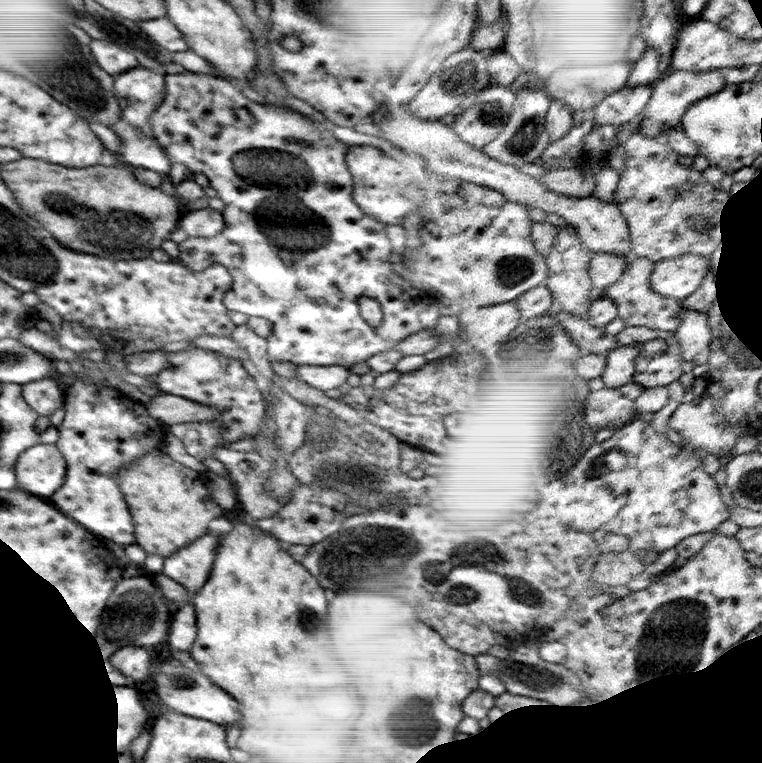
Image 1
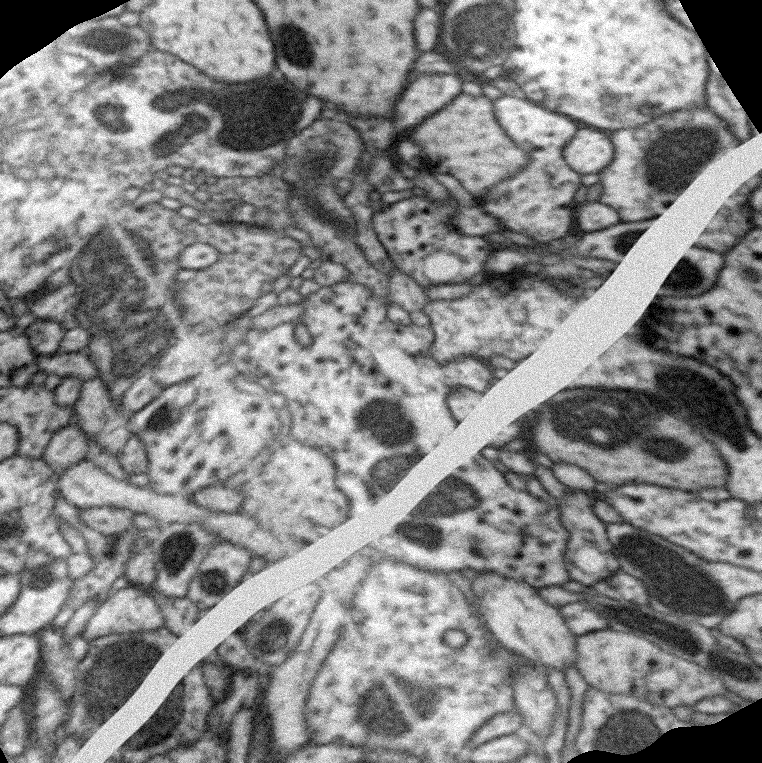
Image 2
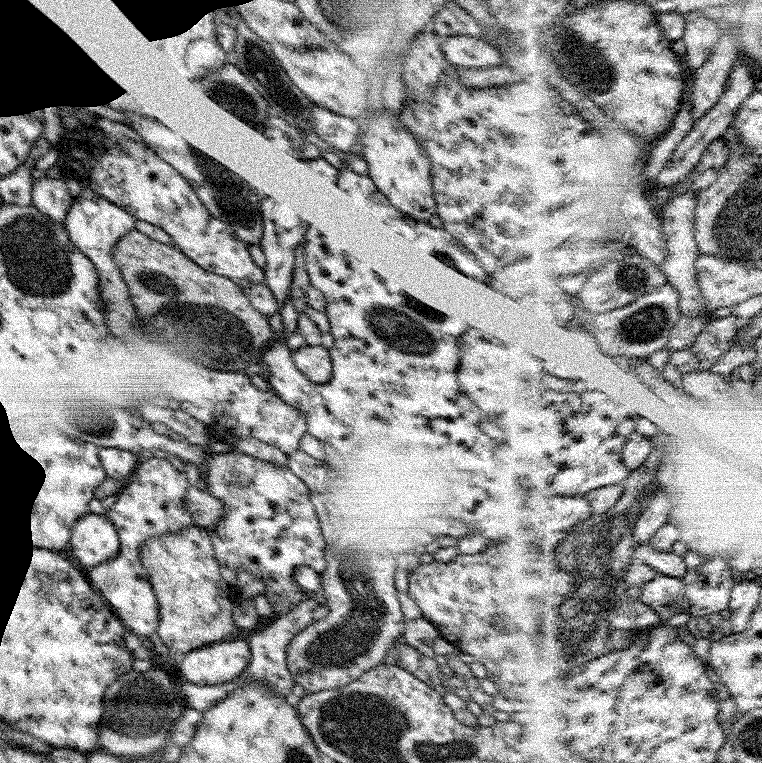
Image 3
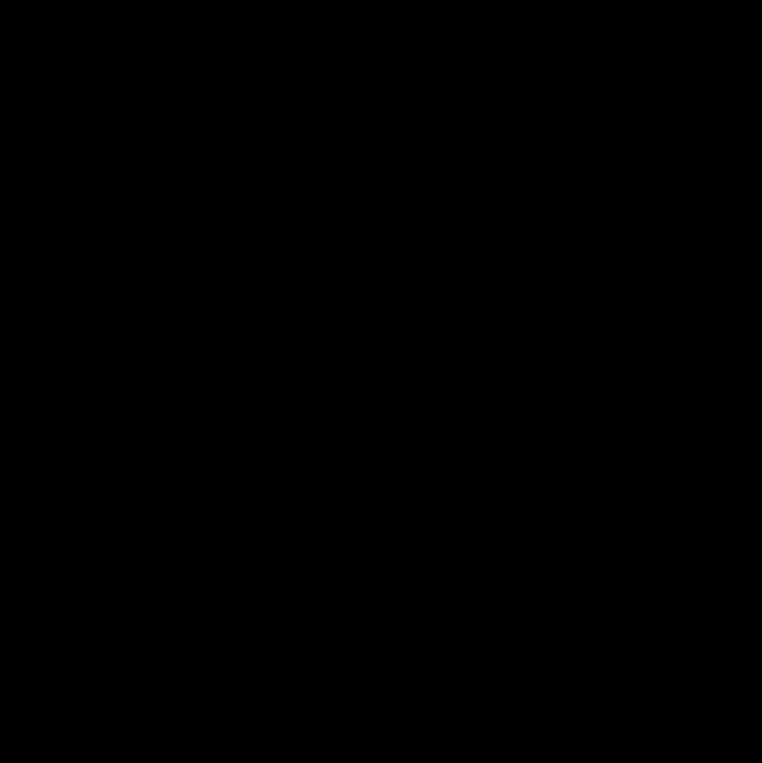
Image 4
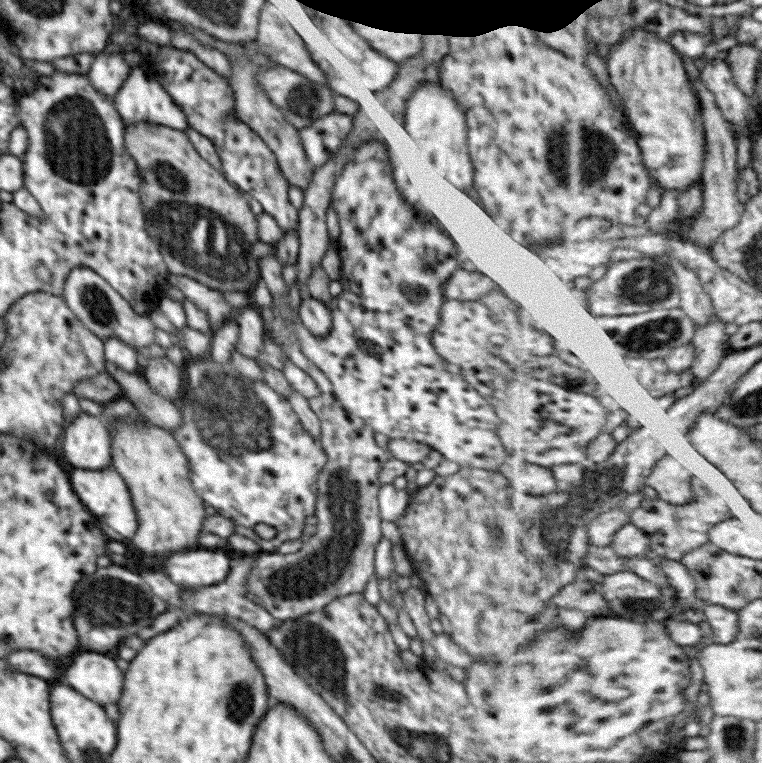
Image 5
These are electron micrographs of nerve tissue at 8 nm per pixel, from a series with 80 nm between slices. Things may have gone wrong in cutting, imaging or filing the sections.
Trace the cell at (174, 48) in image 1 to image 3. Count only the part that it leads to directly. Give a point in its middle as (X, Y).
(341, 132)

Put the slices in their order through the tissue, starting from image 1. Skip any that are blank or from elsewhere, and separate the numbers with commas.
1, 2, 3, 5

